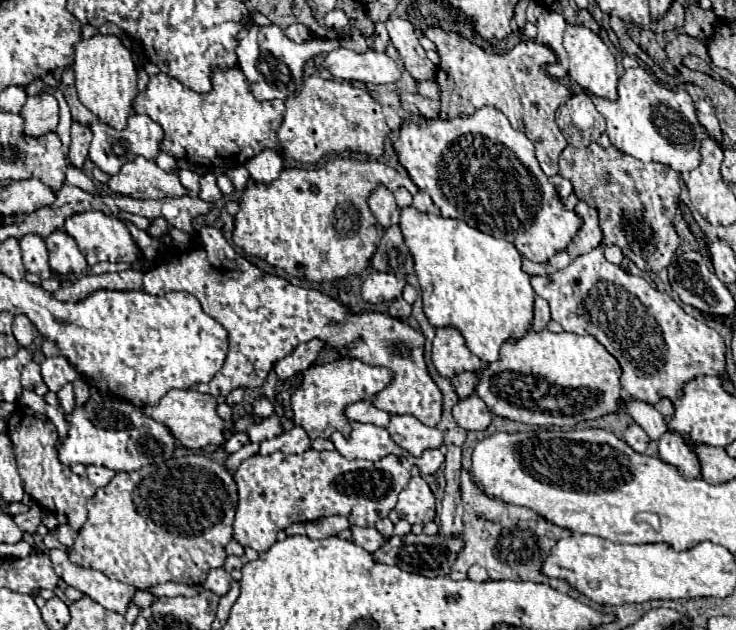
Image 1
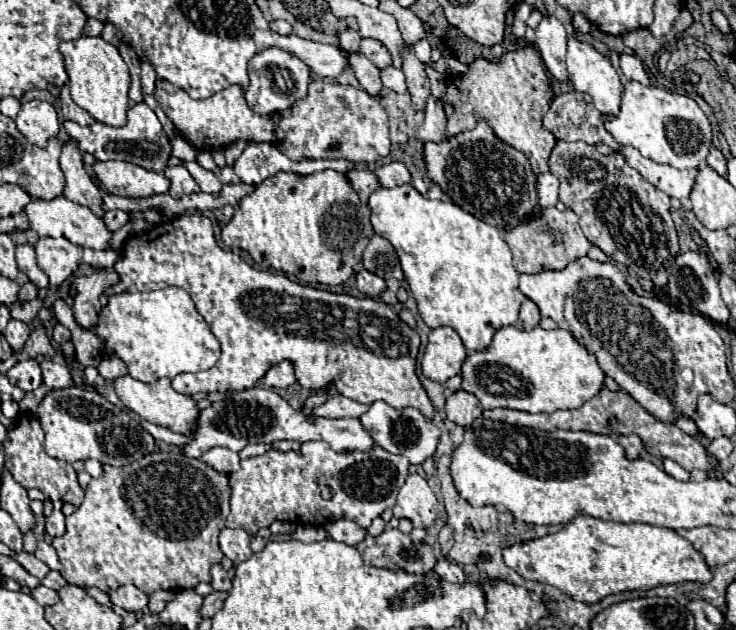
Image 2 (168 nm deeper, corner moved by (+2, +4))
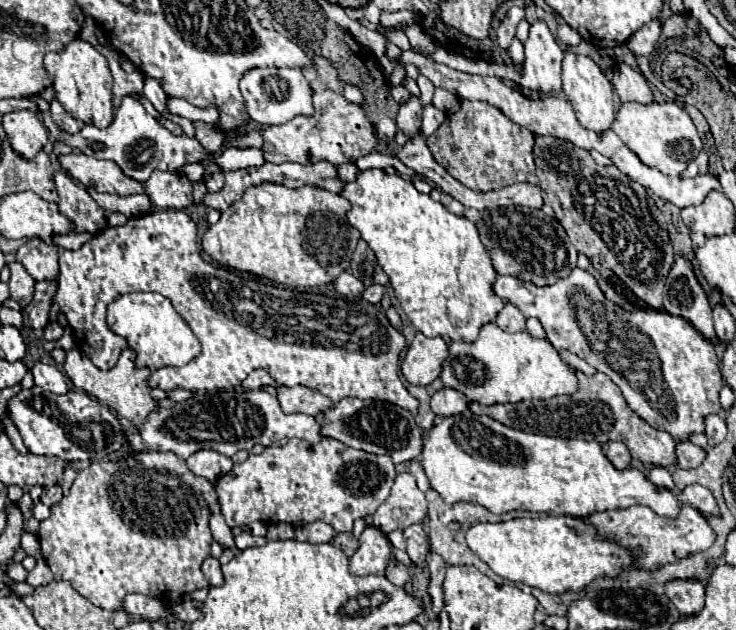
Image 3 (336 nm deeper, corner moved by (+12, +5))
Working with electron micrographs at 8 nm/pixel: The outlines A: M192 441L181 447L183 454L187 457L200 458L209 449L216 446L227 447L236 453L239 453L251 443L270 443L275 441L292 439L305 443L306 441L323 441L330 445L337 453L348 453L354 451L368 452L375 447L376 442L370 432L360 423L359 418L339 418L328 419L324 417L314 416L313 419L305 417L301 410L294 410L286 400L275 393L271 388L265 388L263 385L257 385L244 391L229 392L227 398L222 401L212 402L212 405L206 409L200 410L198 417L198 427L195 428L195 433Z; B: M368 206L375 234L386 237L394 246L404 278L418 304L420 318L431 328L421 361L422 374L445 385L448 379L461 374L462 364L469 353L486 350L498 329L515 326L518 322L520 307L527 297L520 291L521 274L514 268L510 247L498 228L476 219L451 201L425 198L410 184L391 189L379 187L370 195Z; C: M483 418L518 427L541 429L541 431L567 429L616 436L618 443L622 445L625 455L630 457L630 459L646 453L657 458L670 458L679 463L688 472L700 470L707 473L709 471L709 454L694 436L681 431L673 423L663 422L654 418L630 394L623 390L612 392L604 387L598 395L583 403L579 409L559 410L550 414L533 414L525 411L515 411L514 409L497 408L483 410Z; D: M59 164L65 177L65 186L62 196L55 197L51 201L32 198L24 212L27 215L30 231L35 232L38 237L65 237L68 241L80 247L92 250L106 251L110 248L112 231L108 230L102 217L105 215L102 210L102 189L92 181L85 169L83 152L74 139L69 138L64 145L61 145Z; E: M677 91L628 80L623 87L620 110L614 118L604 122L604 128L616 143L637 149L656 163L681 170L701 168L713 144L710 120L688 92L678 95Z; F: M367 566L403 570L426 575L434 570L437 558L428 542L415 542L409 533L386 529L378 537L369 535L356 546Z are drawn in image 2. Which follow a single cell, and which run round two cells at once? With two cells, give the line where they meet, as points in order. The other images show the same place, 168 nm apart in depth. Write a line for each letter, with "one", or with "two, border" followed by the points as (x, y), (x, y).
A: one
B: two, border (431, 329), (435, 326), (449, 326), (469, 352)
C: two, border (615, 435), (634, 433), (642, 441), (644, 452)
D: two, border (62, 196), (79, 204), (84, 204), (101, 217)
E: one
F: one

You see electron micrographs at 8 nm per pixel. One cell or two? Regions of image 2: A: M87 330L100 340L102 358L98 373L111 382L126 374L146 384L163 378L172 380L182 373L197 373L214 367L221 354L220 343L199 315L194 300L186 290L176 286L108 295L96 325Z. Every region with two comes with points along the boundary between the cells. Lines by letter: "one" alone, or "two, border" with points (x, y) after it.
A: two, border (102, 357), (115, 356), (125, 365), (127, 373)

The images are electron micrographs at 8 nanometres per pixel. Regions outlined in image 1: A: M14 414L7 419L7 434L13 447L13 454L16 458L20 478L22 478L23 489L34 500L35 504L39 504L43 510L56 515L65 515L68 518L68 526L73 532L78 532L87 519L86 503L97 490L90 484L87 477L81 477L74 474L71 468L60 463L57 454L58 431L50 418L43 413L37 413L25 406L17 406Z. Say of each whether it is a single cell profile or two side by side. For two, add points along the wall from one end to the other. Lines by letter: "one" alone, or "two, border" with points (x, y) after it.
A: one

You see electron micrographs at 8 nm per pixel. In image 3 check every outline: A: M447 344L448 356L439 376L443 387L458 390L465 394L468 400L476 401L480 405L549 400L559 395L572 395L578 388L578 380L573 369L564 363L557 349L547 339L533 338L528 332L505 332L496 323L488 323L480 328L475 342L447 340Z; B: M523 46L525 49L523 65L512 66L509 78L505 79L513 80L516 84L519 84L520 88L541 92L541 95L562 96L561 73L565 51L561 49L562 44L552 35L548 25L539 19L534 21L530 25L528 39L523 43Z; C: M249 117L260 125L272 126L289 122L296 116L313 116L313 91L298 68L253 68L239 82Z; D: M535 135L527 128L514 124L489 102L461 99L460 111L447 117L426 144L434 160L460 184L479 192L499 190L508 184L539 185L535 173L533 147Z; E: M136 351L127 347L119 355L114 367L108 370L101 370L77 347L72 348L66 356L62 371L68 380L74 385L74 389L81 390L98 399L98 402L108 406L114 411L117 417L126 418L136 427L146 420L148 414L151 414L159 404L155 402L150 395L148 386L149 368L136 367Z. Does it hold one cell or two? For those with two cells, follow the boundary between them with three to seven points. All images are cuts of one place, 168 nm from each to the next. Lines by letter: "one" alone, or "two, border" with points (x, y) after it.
A: one
B: one
C: one
D: one
E: one

